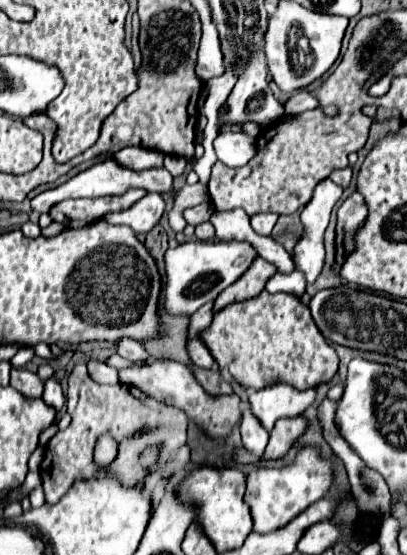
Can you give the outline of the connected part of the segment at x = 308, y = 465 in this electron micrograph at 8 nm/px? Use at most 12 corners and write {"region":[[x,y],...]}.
{"region":[[303,446],[247,472],[253,530],[273,532],[321,500],[333,460]]}

